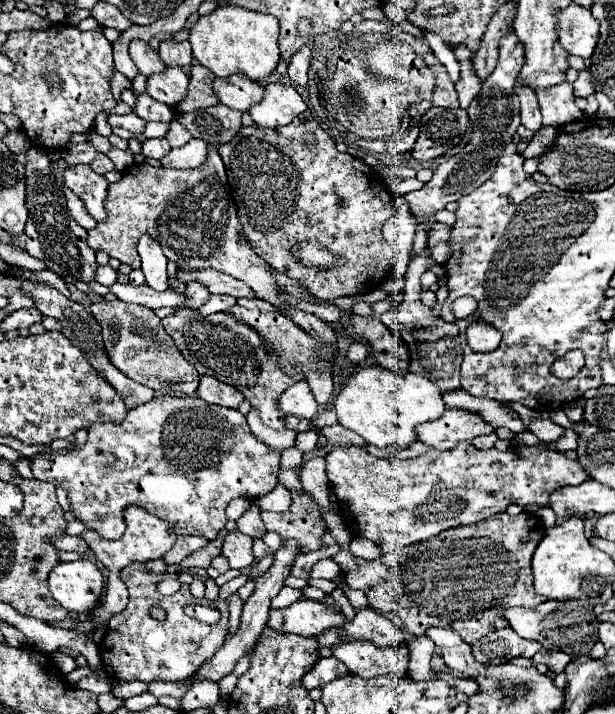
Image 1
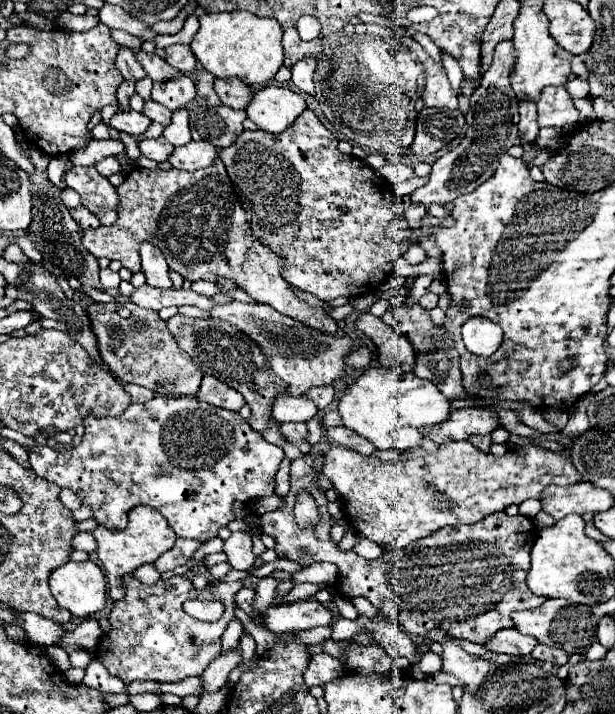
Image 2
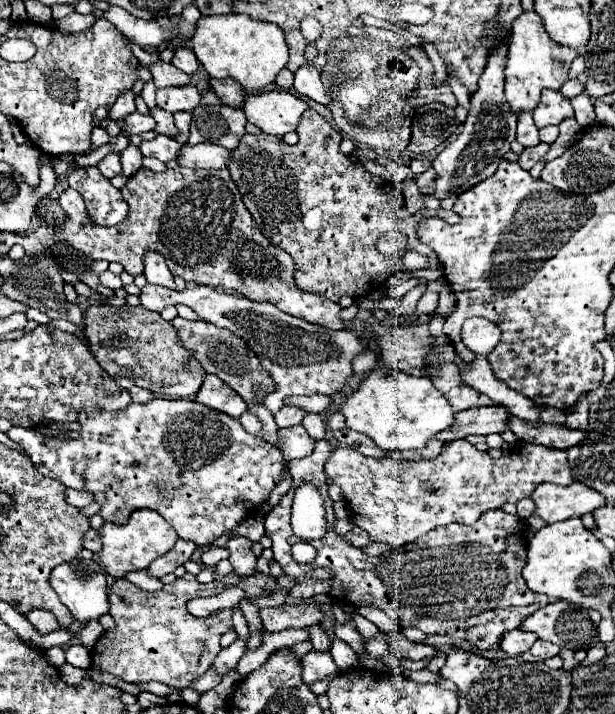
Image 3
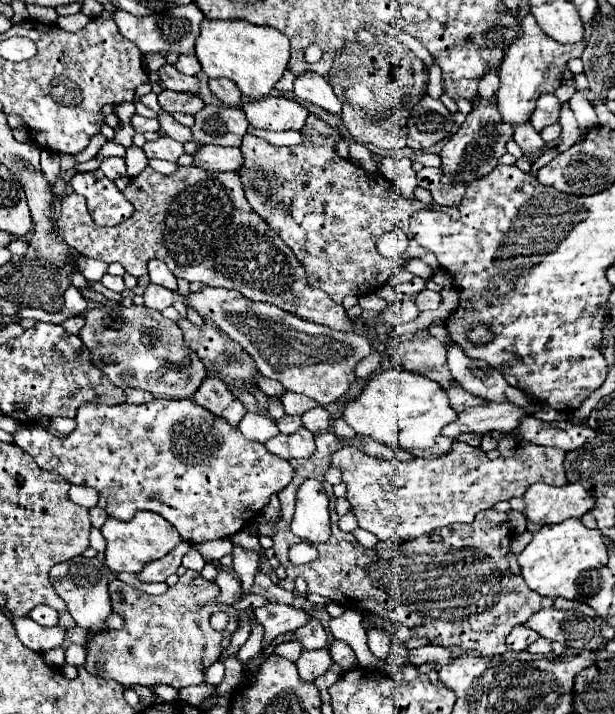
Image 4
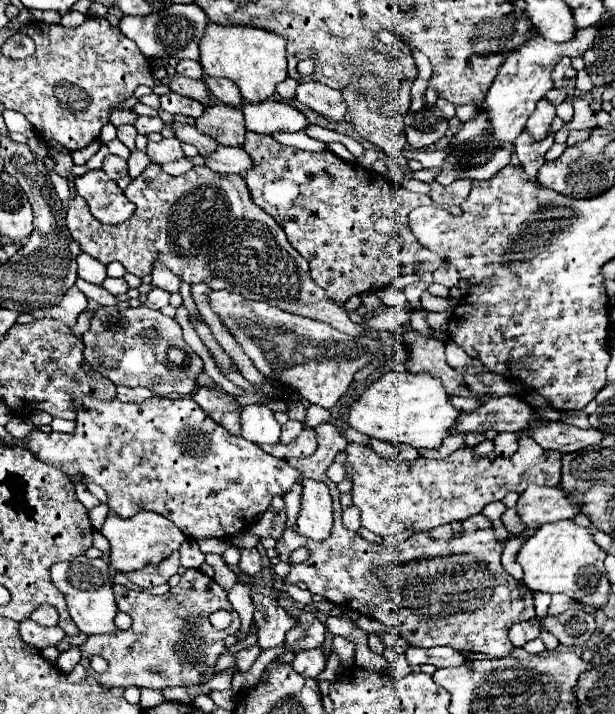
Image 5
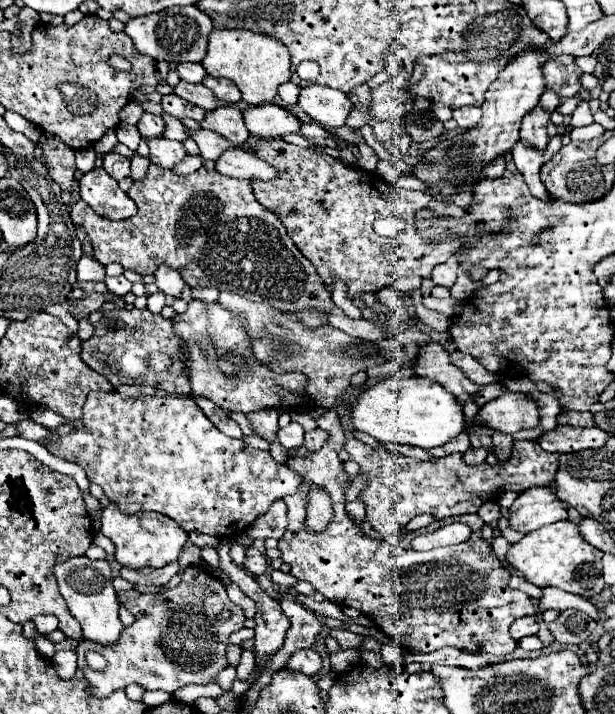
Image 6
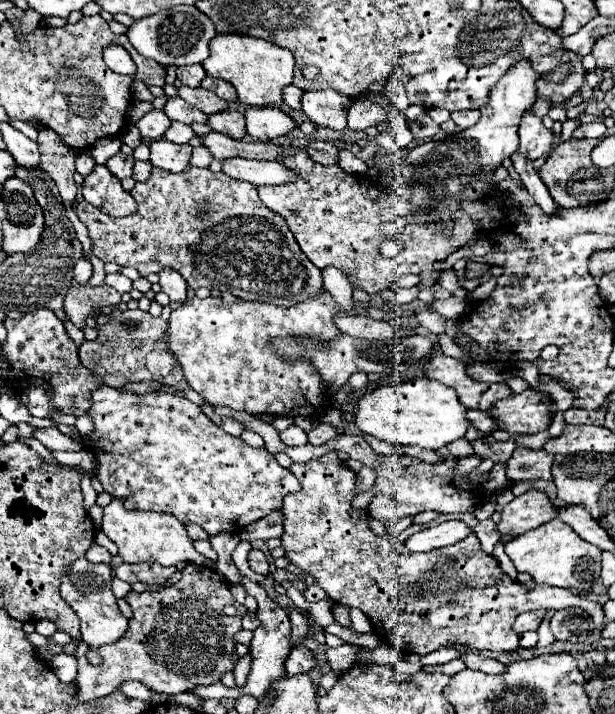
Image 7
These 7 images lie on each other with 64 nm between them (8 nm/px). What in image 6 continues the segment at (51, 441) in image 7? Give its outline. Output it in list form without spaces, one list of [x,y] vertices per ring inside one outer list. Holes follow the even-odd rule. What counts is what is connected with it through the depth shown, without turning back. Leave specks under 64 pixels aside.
[[[24,420],[24,422],[18,422],[18,434],[24,436],[24,438],[30,438],[30,440],[38,440],[40,442],[40,440],[50,438],[54,432],[48,430],[46,426],[40,426],[40,424],[32,422],[32,420]]]

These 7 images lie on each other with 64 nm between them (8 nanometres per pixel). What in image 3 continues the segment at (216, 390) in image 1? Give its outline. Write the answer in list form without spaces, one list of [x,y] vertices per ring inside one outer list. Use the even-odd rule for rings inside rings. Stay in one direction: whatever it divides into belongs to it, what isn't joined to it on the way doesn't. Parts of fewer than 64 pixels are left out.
[[[206,374],[204,384],[194,396],[194,400],[212,410],[224,412],[230,418],[240,418],[246,412],[246,402],[232,388],[228,388],[228,384],[224,384],[218,376],[212,374]]]

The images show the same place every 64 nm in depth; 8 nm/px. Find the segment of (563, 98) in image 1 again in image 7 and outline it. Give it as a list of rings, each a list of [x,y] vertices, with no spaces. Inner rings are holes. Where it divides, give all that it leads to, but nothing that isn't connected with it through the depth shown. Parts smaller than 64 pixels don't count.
[[[532,114],[522,116],[518,134],[520,134],[518,154],[528,158],[528,160],[536,160],[536,158],[548,154],[556,144],[562,142],[560,134],[554,134],[552,130],[548,130],[542,124],[542,120],[532,116]]]

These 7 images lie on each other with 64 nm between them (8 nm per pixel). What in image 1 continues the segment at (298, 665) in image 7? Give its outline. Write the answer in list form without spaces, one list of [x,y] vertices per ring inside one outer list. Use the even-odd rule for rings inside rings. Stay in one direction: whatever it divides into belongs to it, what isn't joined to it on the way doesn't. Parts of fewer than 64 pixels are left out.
[[[330,656],[330,658],[320,658],[320,660],[306,672],[306,676],[302,678],[302,684],[304,684],[306,690],[310,690],[310,688],[322,688],[322,686],[328,684],[330,680],[336,680],[336,678],[340,678],[340,676],[346,676],[346,672],[348,672],[348,668],[346,668],[340,660],[336,660],[334,656]]]

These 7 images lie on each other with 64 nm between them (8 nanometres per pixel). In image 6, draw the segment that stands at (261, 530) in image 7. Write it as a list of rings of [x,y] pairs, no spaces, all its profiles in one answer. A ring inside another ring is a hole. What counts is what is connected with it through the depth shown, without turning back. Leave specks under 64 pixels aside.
[[[276,500],[264,516],[256,518],[254,524],[246,528],[246,534],[252,540],[256,538],[266,540],[266,538],[280,538],[284,530],[286,530],[286,504],[282,500]]]

